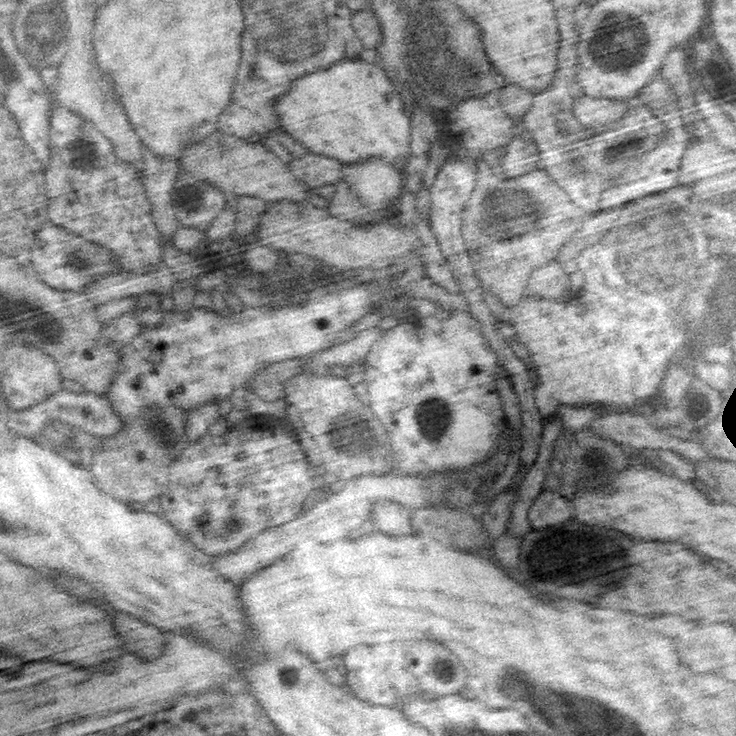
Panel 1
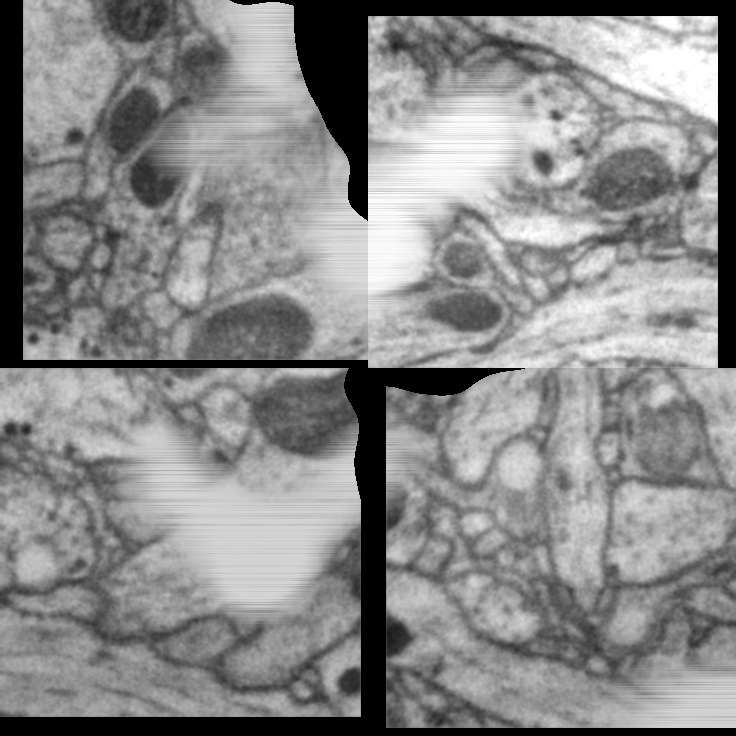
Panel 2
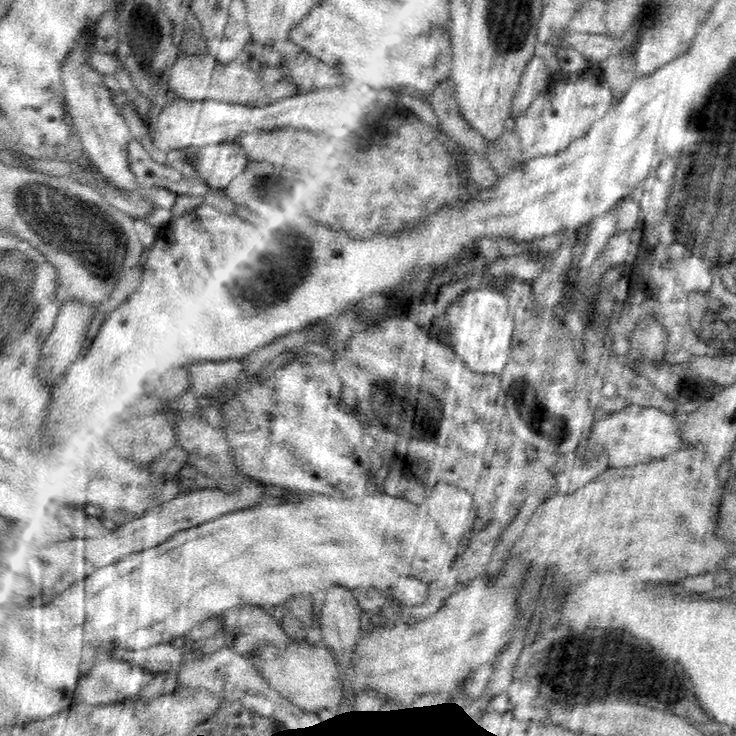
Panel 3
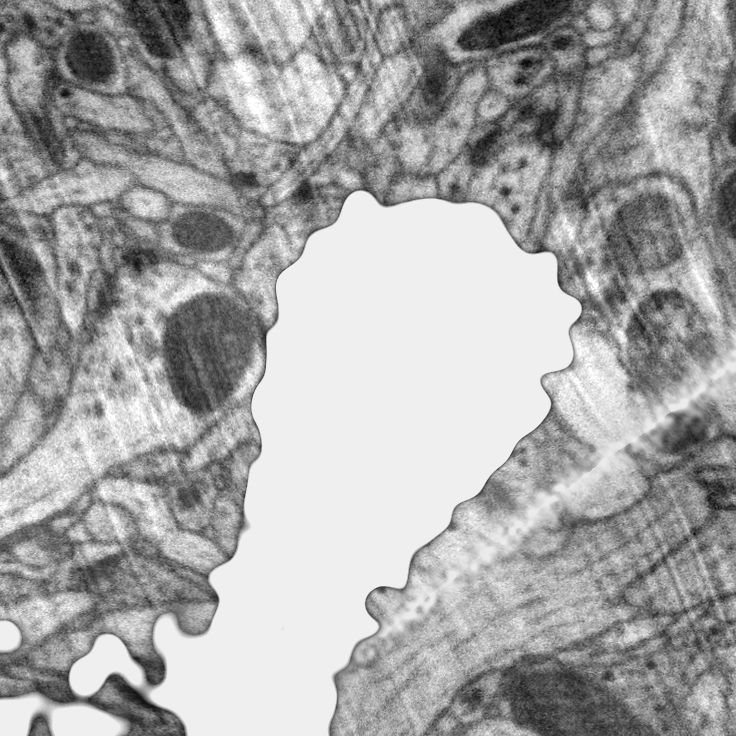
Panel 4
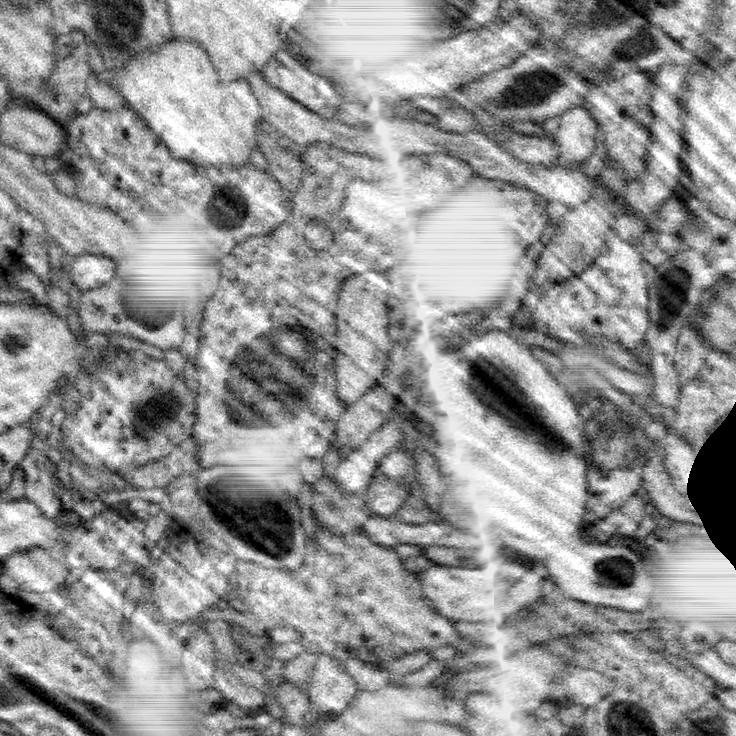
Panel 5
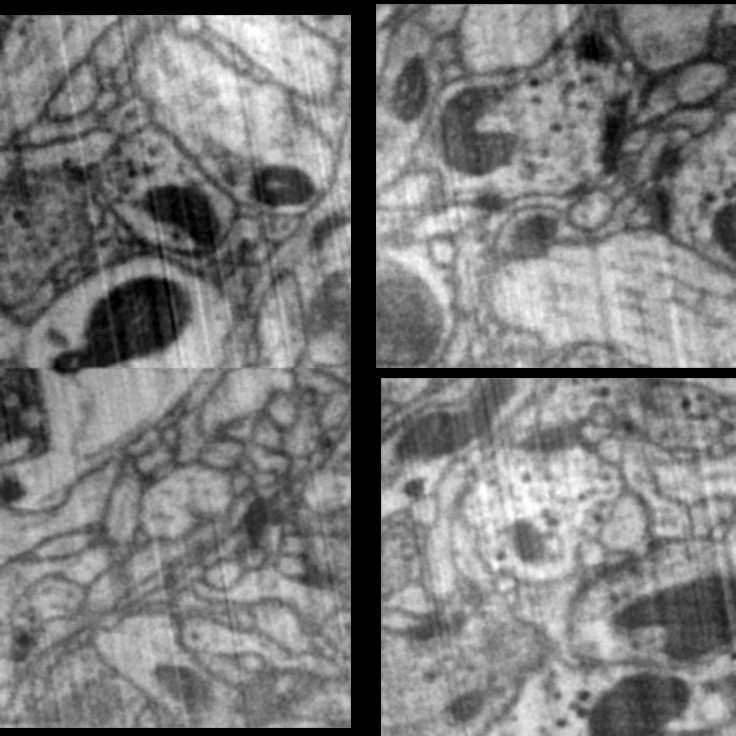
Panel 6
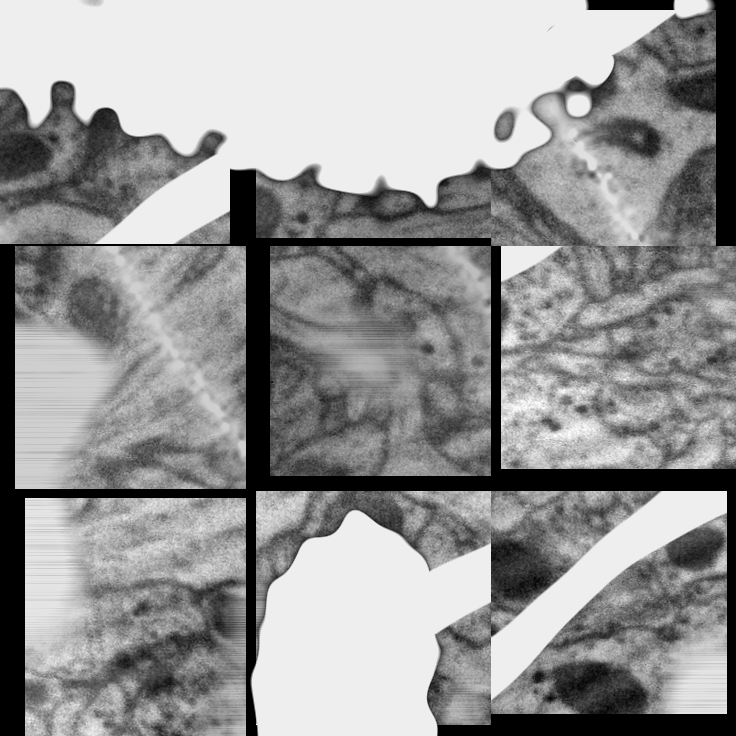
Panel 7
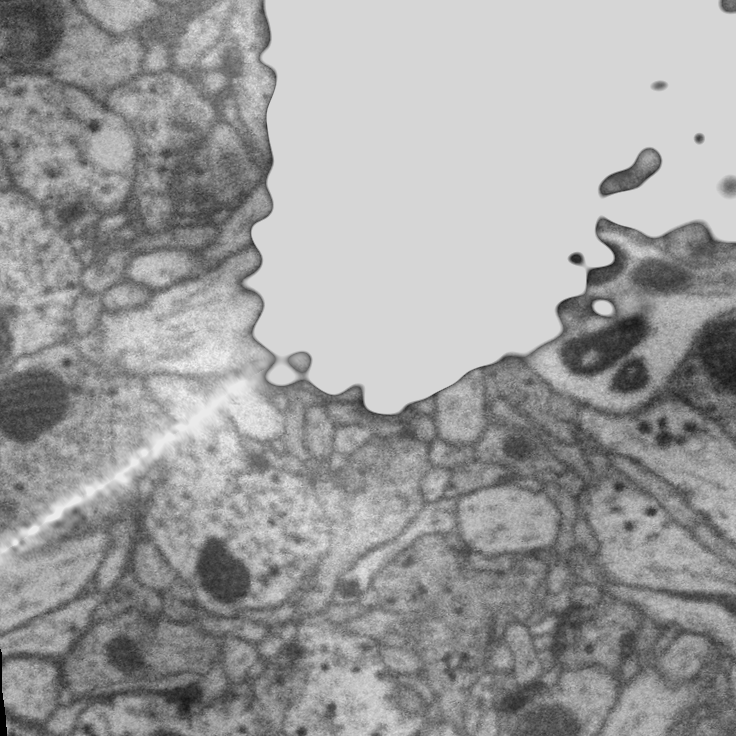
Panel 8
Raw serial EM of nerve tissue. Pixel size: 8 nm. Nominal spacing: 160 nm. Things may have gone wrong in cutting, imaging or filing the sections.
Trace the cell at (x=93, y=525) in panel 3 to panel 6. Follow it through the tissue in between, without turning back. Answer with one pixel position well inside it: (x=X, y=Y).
(x=703, y=515)

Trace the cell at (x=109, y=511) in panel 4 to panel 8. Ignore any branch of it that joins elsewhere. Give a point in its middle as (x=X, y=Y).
(x=149, y=565)

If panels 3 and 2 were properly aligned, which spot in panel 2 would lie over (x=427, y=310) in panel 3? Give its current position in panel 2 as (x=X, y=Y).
(x=602, y=101)

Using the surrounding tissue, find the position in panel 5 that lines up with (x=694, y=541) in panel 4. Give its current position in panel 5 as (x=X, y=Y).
(x=573, y=626)

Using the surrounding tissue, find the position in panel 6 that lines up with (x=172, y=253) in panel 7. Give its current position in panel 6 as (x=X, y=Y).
(x=293, y=55)

